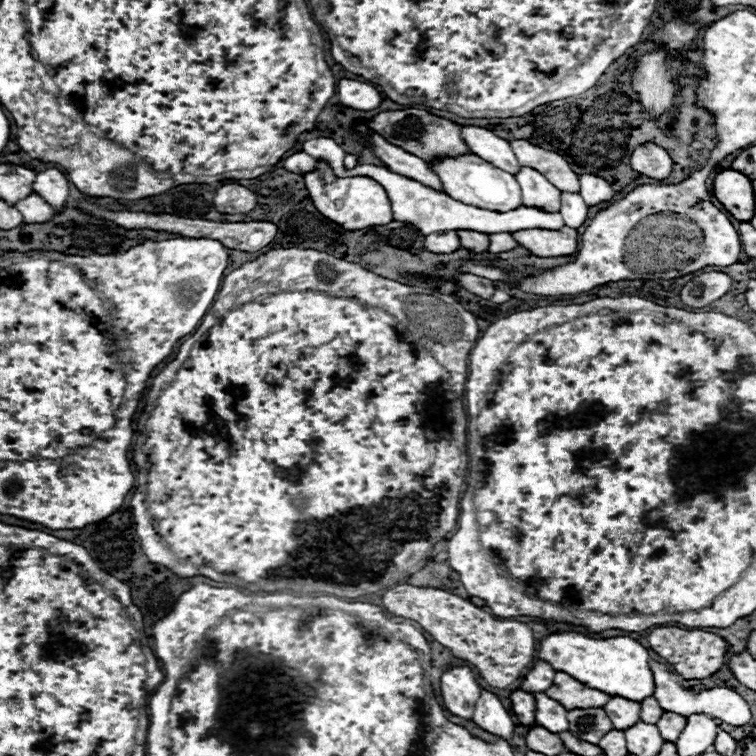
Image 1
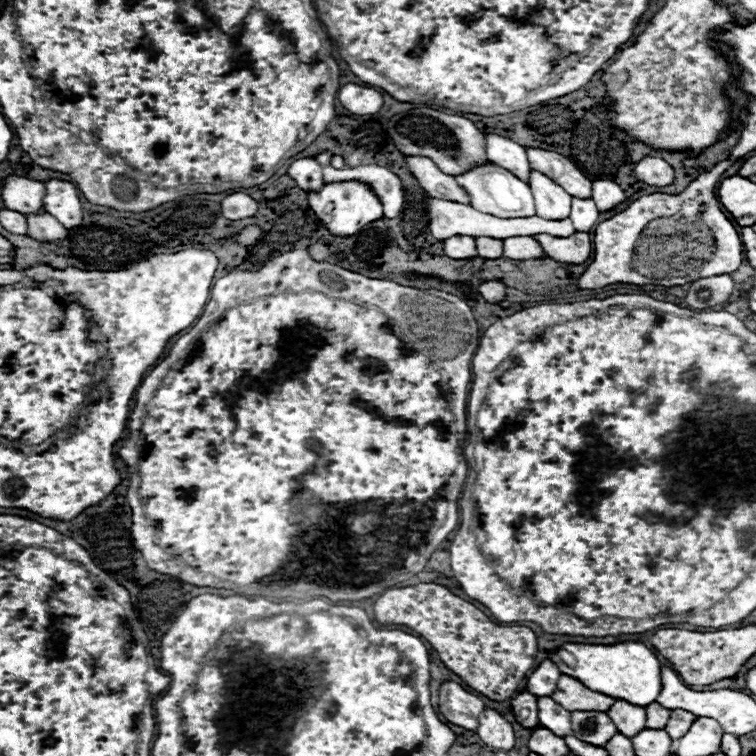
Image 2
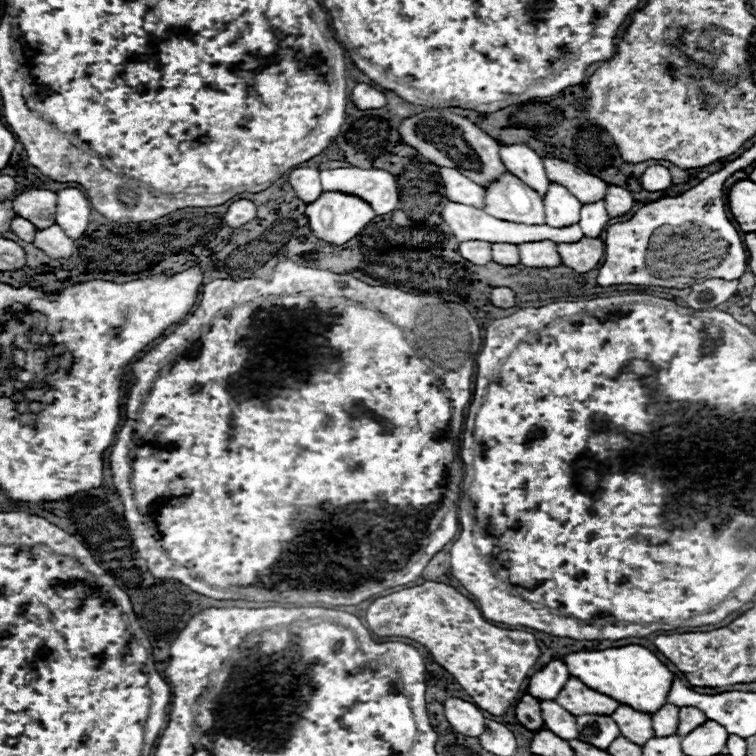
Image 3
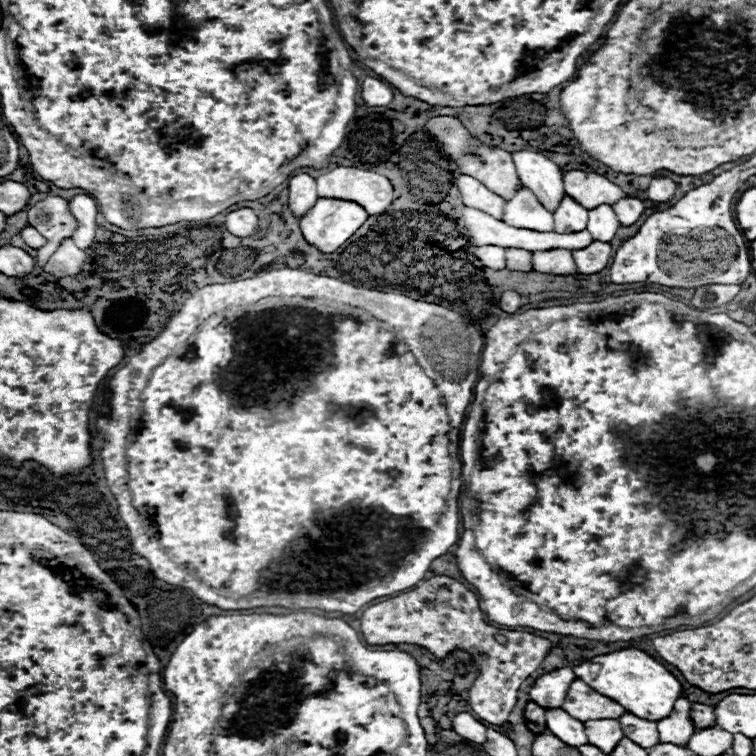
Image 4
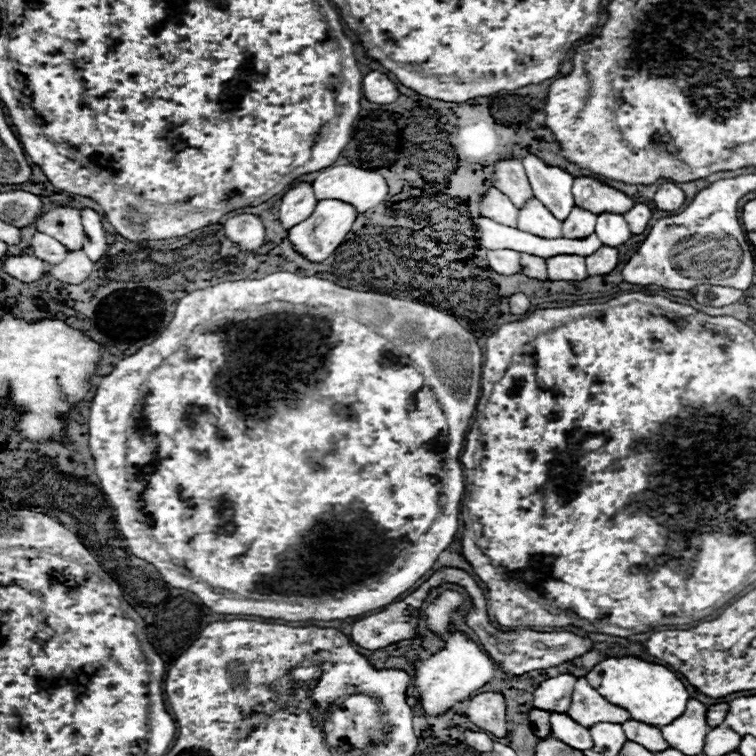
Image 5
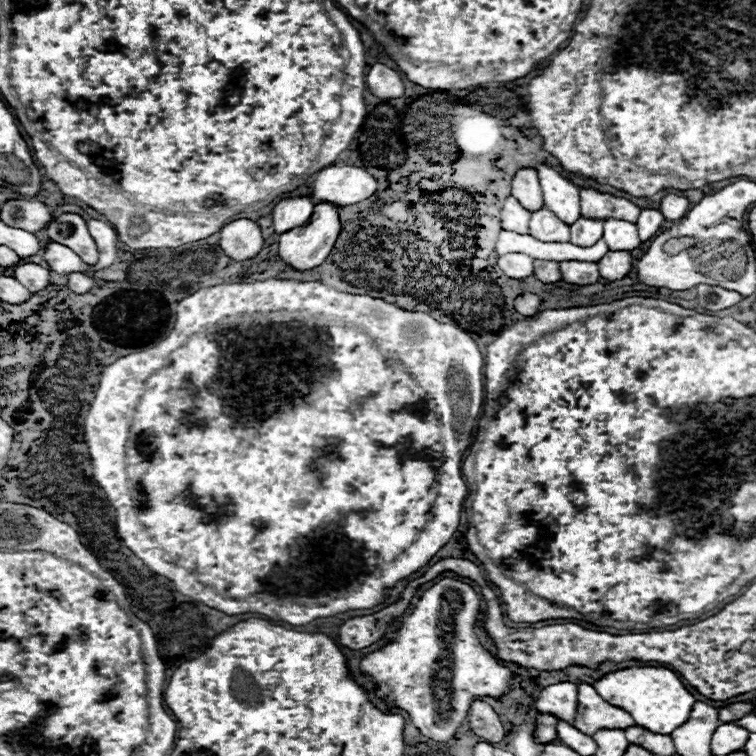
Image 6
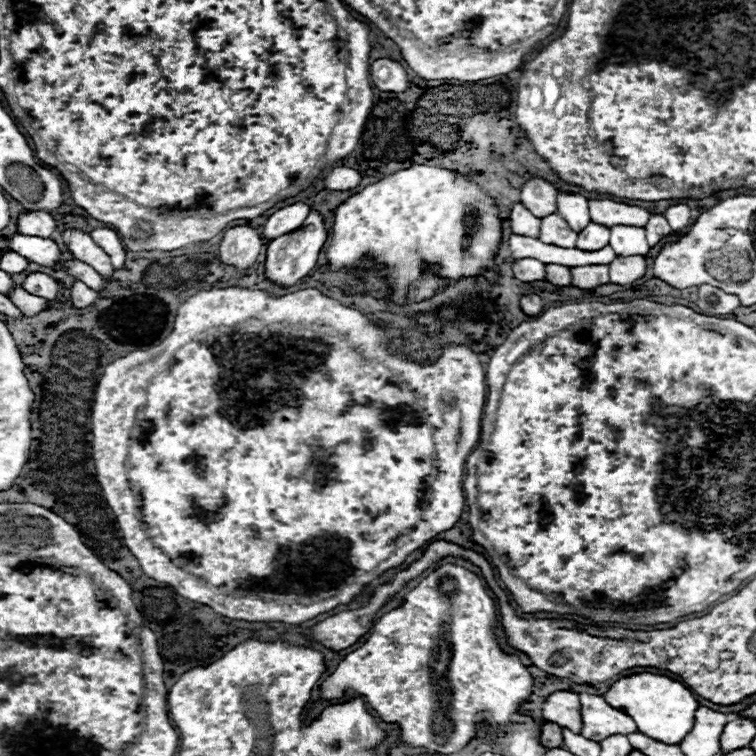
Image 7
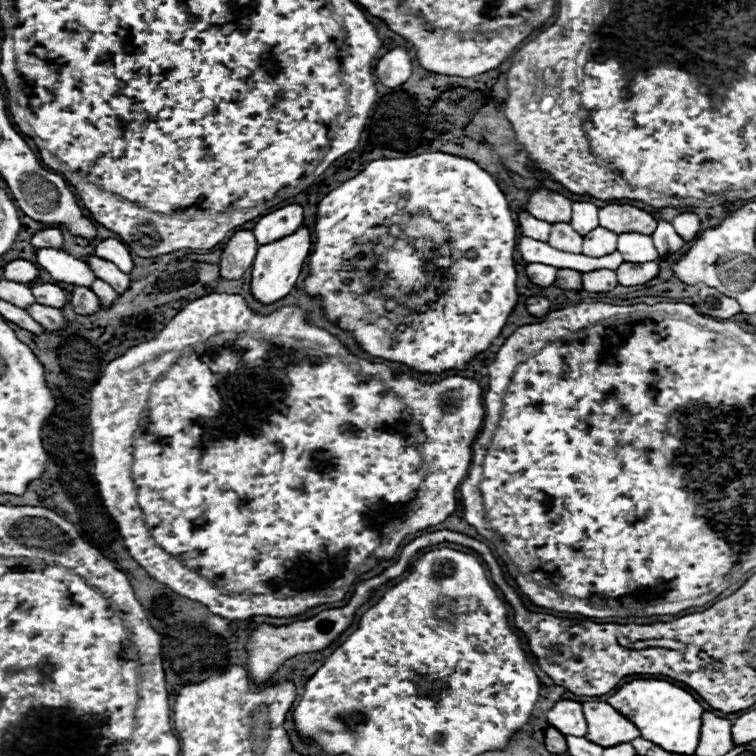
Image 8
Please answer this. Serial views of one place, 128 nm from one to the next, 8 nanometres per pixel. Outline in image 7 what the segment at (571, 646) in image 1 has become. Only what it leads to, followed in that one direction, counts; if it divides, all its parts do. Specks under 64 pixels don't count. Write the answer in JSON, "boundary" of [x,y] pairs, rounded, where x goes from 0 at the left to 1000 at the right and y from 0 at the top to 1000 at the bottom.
{"boundary":[[[847,889],[815,899],[799,915],[799,926],[807,934],[815,934],[817,939],[833,944],[833,950],[839,950],[844,960],[844,968],[881,984],[899,984],[899,979],[915,966],[918,942],[923,939],[923,929],[918,918],[905,905],[884,894],[860,892],[860,889]]]}

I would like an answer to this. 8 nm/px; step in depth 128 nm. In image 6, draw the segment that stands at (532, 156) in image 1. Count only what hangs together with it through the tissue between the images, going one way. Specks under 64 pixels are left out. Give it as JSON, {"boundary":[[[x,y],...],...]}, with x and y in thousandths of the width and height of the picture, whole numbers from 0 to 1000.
{"boundary":[[[767,249],[767,280],[775,288],[828,288],[841,294],[847,275],[828,262],[815,262],[783,249]]]}

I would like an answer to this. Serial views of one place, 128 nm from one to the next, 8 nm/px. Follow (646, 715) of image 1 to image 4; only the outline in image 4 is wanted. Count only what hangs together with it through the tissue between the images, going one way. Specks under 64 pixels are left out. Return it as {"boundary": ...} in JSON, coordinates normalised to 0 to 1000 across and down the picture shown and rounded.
{"boundary":[[[897,923],[892,929],[892,939],[886,947],[868,955],[873,981],[892,981],[897,987],[907,987],[913,971],[918,971],[918,960],[913,952],[913,929],[907,923]]]}

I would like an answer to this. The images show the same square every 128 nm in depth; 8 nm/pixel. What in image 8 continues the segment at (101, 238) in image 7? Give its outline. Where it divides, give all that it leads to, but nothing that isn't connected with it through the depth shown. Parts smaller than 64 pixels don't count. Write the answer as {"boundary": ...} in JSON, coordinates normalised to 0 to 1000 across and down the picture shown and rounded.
{"boundary":[[[140,315],[140,317],[132,317],[127,320],[127,336],[132,341],[146,341],[146,347],[151,347],[161,360],[172,360],[175,357],[175,341],[172,341],[172,333],[169,328],[153,317],[153,315]]]}

